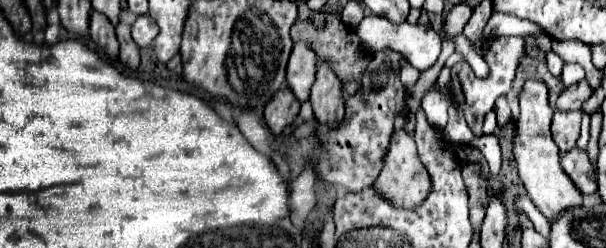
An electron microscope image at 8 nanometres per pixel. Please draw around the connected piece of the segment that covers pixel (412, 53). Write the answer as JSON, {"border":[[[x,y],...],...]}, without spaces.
{"border":[[[366,16],[360,22],[360,26],[356,27],[356,32],[364,44],[364,49],[368,52],[378,52],[378,50],[384,50],[384,48],[390,48],[394,52],[400,52],[414,68],[418,68],[420,72],[428,70],[440,56],[440,46],[442,46],[442,40],[440,36],[430,28],[430,26],[420,26],[420,24],[408,24],[408,22],[402,22],[402,24],[394,24],[382,16]]]}

